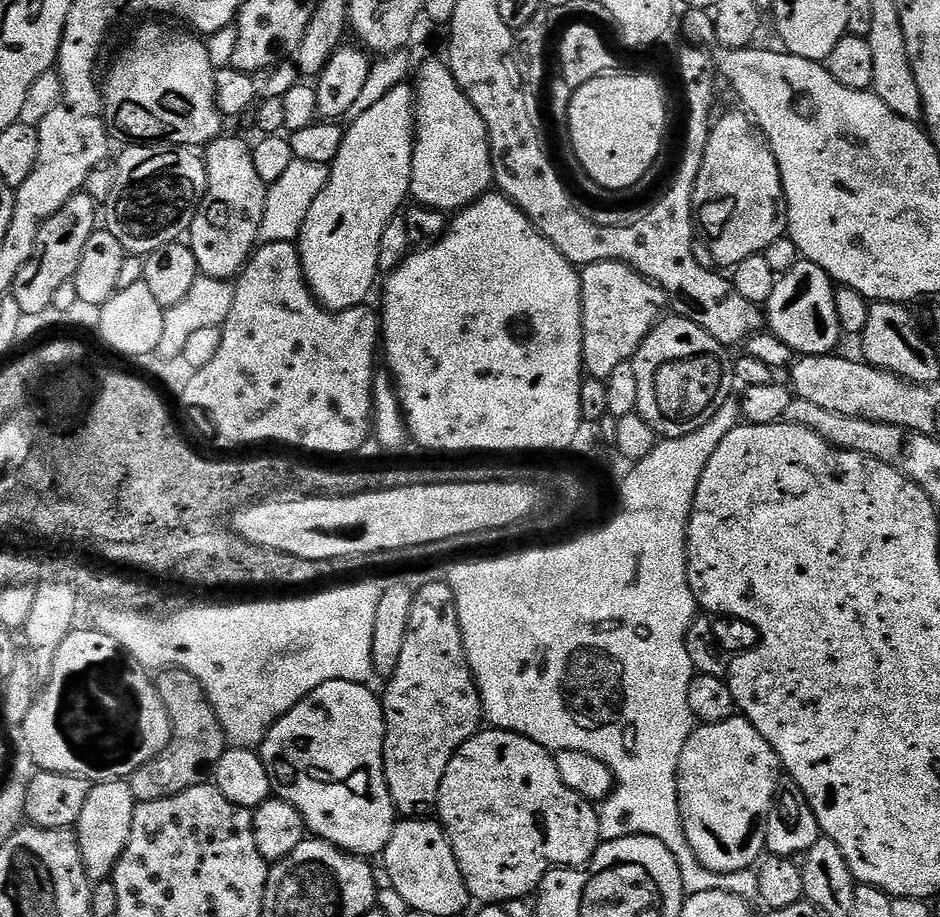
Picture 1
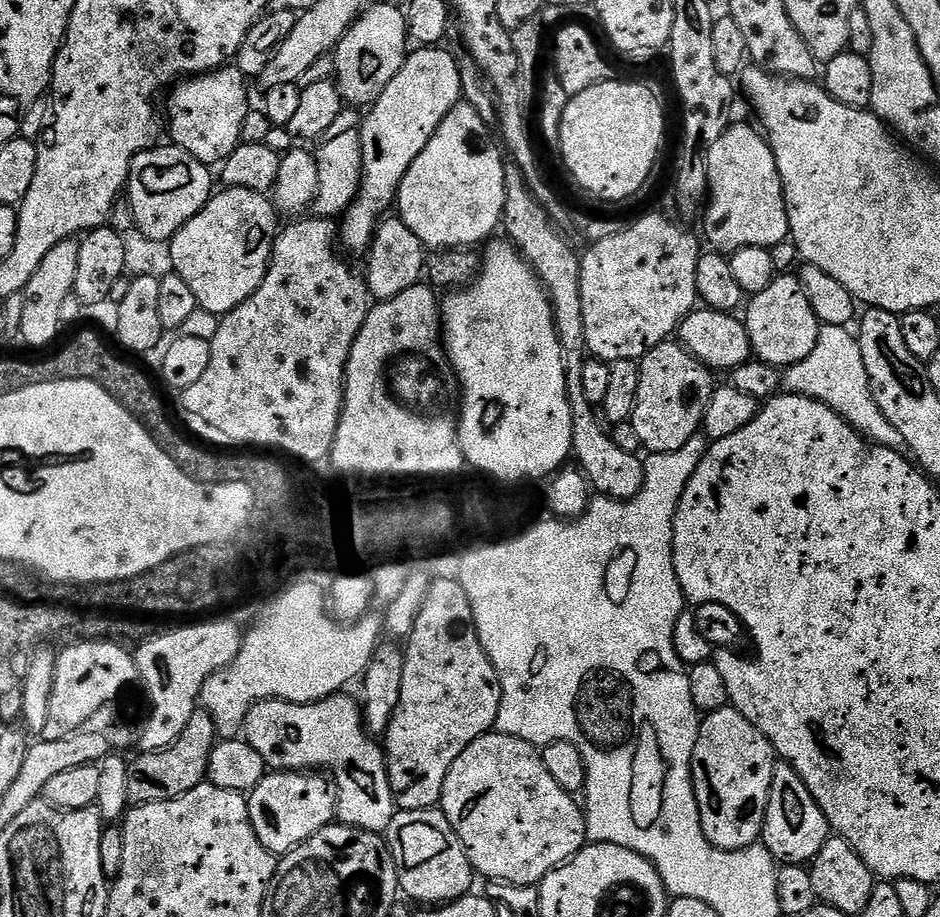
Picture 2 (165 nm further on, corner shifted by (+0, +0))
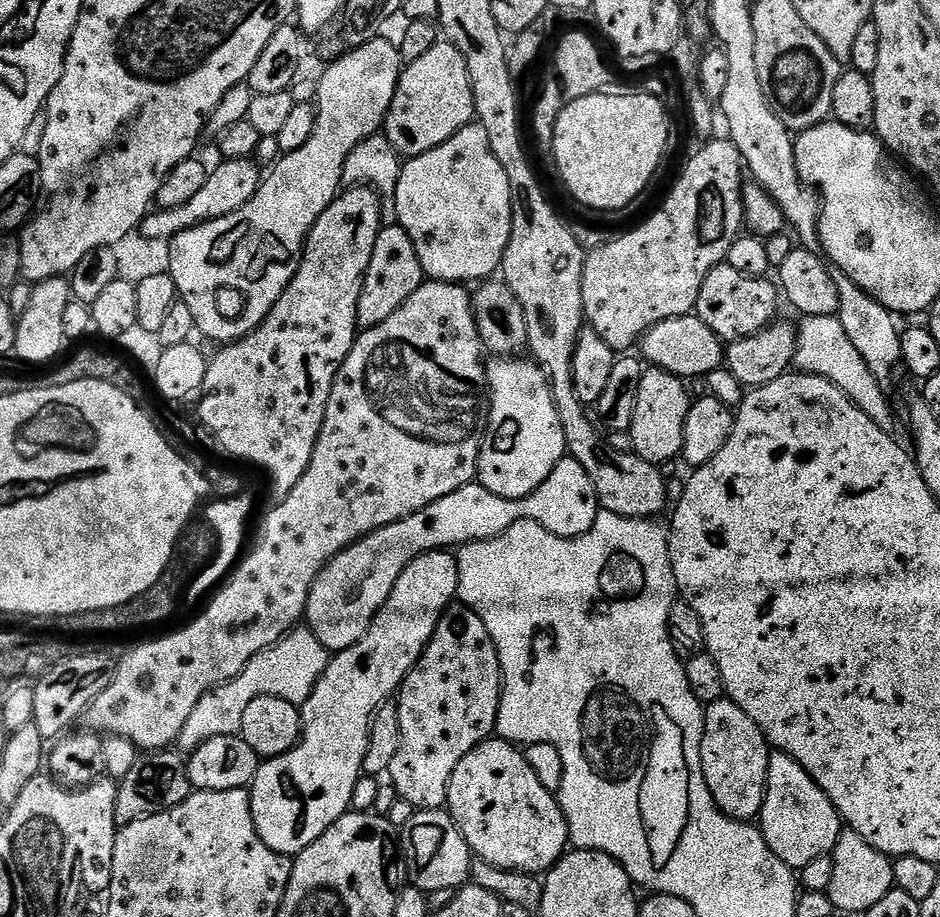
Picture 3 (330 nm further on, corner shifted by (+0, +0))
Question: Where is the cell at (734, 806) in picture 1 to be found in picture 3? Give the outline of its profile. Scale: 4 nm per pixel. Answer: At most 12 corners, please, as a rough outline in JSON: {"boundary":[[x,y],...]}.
{"boundary":[[727,698],[704,709],[702,774],[720,810],[759,817],[773,753]]}

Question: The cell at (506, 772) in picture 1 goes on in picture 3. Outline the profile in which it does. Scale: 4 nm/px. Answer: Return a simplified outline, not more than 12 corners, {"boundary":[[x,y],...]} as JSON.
{"boundary":[[483,740],[446,811],[473,857],[547,873],[570,844],[523,751]]}

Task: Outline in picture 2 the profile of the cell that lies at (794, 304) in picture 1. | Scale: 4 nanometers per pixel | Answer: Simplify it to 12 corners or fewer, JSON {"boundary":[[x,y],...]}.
{"boundary":[[777,275],[742,319],[755,359],[803,365],[822,325],[799,275]]}

